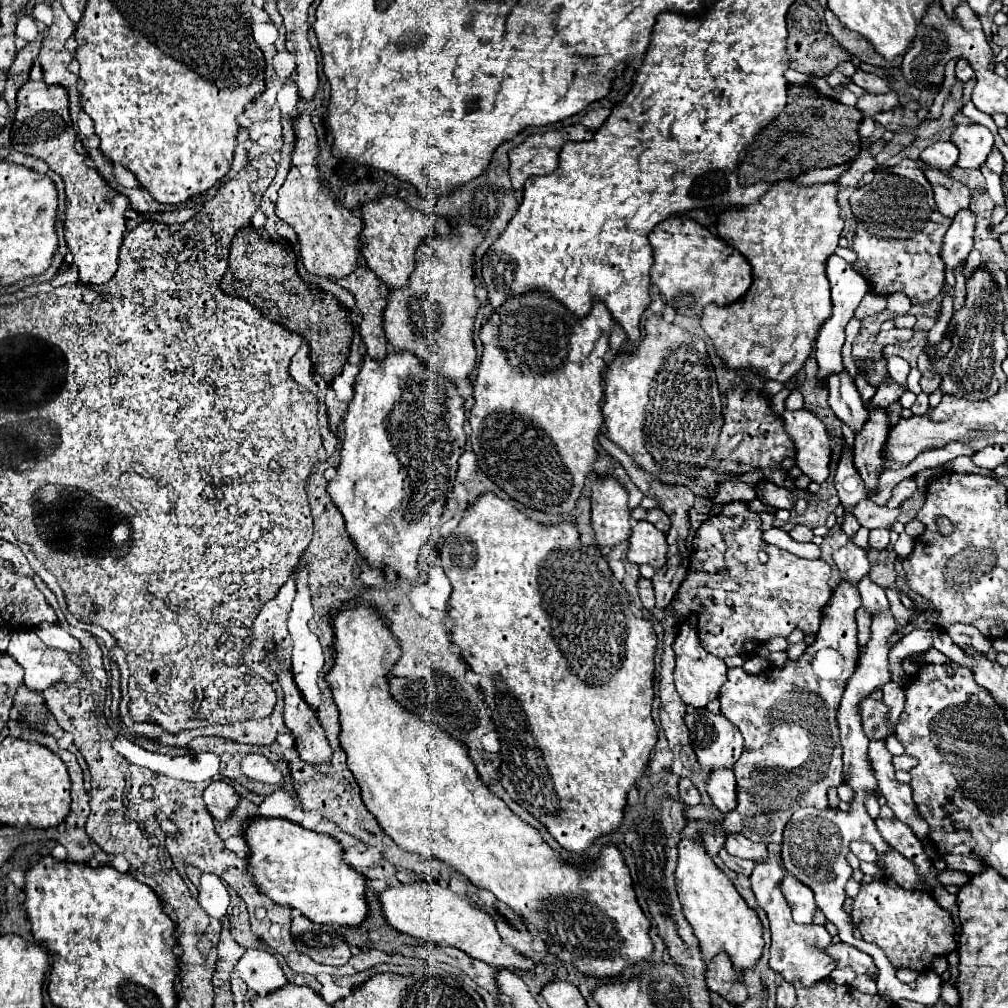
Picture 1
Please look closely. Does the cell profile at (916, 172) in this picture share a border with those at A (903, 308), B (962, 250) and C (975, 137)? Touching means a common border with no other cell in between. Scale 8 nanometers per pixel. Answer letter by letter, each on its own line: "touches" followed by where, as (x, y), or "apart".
A: touches (904, 294)
B: touches (941, 251)
C: apart

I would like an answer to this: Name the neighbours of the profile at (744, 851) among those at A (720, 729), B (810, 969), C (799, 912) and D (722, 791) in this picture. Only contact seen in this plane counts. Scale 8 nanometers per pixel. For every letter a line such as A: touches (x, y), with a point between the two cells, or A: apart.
A: apart
B: touches (766, 855)
C: apart
D: apart

